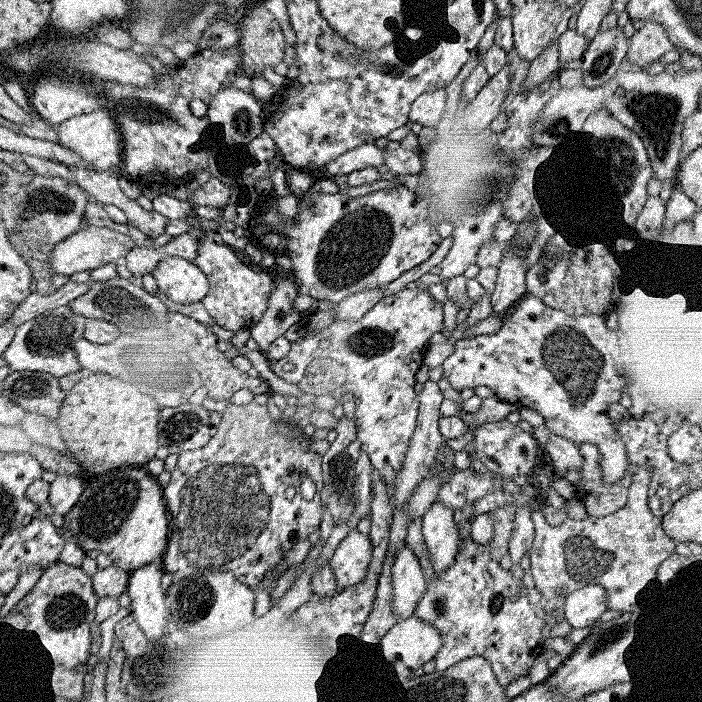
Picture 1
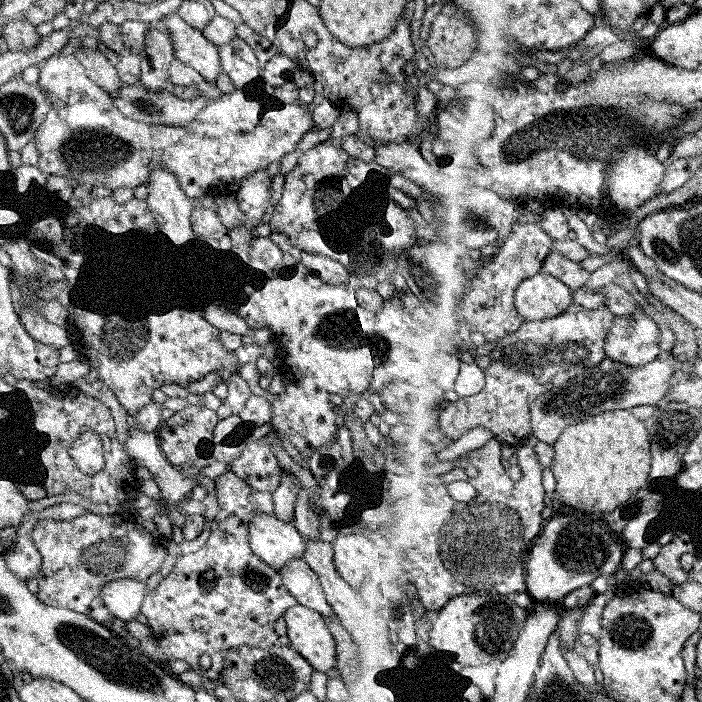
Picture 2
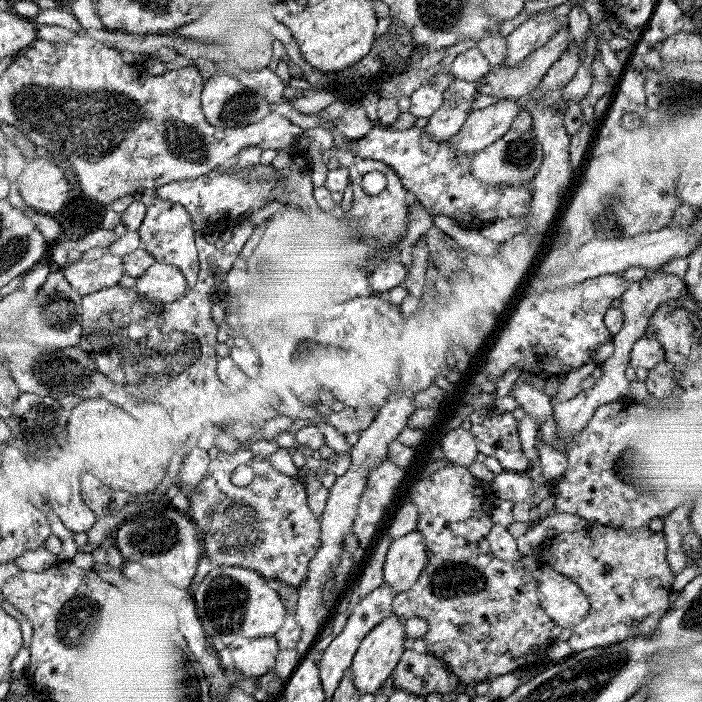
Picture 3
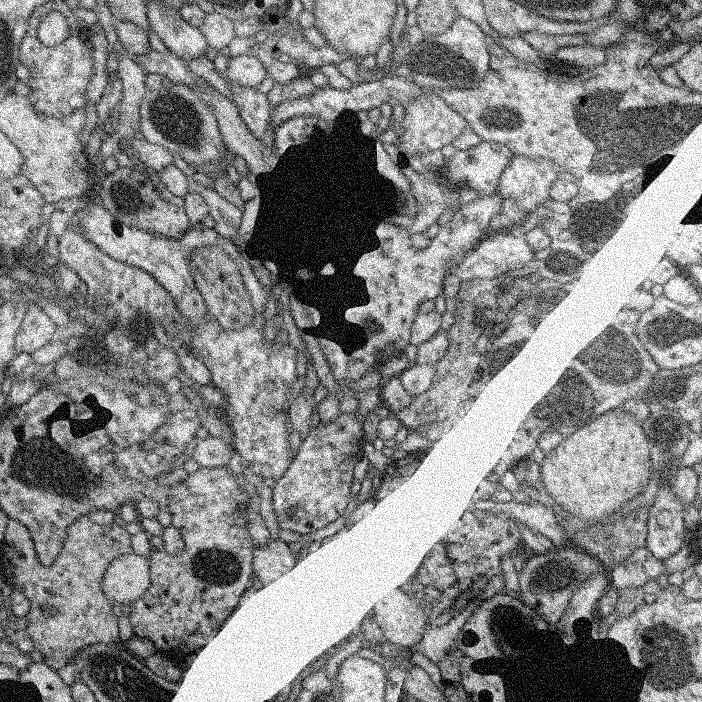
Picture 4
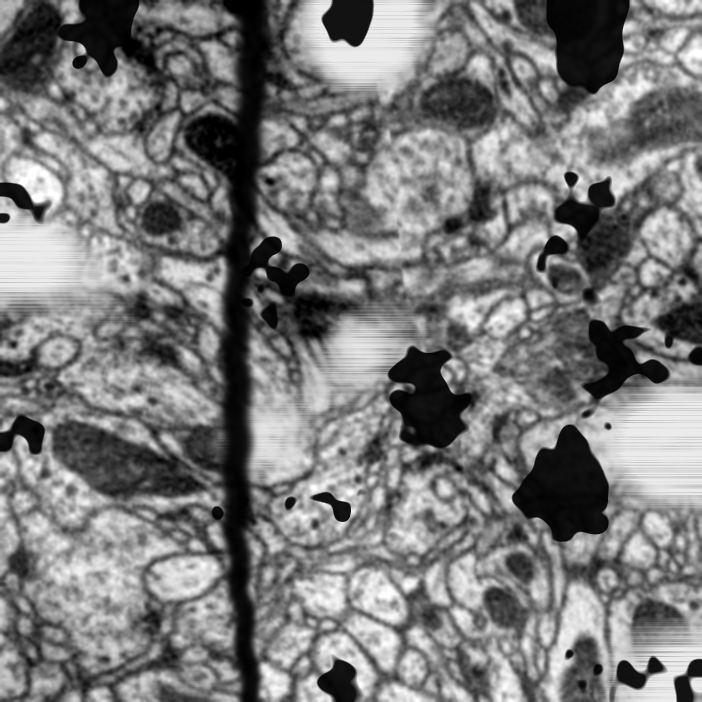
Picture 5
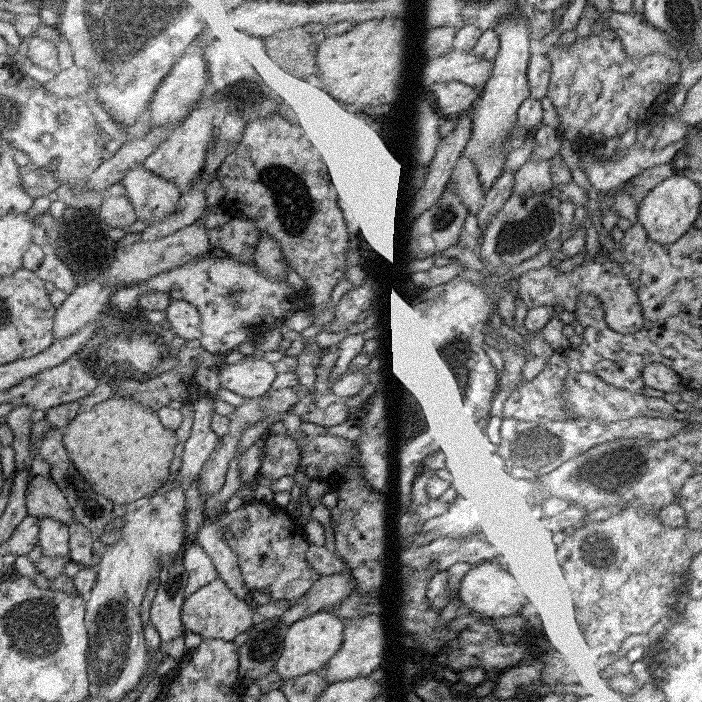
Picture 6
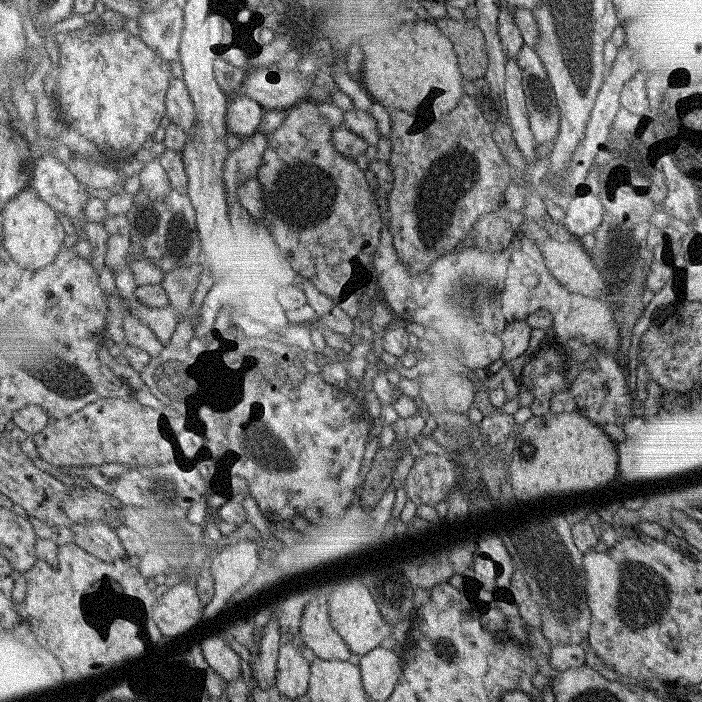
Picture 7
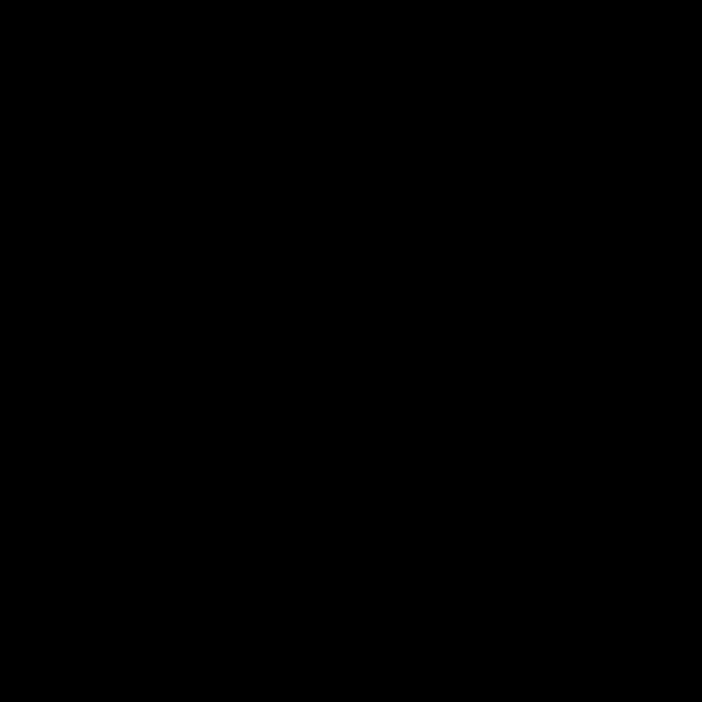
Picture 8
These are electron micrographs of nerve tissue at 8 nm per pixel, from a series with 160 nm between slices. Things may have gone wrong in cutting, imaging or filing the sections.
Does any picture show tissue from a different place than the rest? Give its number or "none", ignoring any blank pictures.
none

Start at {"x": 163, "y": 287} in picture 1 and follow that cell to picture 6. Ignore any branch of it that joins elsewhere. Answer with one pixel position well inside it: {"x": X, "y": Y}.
{"x": 182, "y": 317}

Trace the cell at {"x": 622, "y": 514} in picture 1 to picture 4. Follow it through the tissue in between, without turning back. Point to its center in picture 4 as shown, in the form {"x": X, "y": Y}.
{"x": 72, "y": 586}

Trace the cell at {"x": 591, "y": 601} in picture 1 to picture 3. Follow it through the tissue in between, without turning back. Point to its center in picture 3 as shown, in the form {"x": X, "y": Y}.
{"x": 559, "y": 596}

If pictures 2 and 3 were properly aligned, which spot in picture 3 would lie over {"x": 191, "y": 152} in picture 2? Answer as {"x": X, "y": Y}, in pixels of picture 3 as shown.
{"x": 513, "y": 183}

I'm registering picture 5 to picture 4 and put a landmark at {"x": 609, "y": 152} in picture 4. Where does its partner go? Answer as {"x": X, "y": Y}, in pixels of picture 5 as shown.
{"x": 613, "y": 151}

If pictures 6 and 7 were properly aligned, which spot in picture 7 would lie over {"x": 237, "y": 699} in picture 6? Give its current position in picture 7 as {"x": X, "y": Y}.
{"x": 415, "y": 658}

